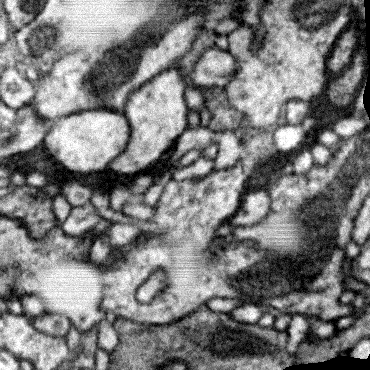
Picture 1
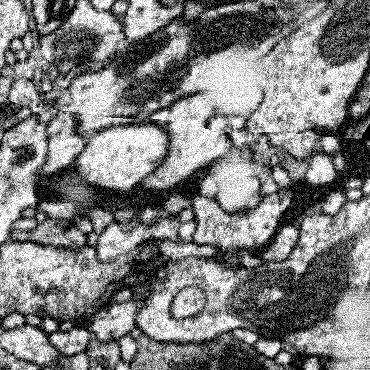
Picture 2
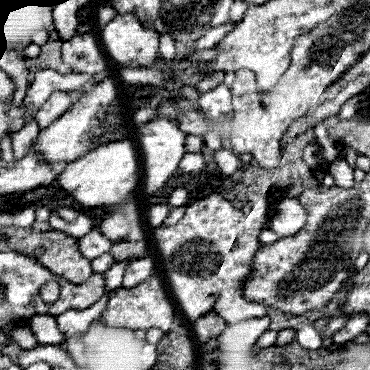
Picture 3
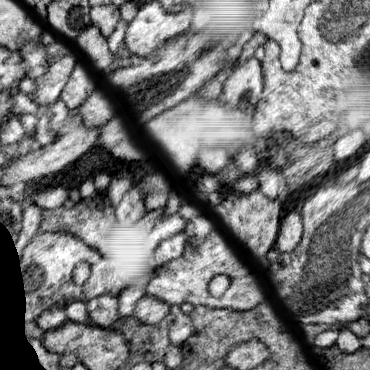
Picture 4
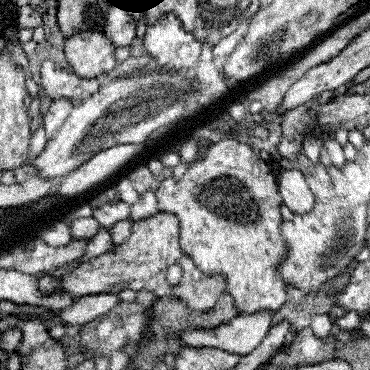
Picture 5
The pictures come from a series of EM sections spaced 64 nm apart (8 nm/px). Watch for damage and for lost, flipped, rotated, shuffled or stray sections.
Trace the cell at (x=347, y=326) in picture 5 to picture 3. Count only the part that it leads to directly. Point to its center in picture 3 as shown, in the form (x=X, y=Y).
(x=358, y=324)

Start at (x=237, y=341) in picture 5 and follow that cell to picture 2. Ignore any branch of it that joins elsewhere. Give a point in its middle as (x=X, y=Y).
(x=269, y=347)

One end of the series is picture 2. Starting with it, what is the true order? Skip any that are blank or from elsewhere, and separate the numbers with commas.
2, 1, 4, 3, 5

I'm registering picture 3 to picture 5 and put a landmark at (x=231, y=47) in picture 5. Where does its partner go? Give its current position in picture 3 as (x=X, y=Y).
(x=194, y=55)

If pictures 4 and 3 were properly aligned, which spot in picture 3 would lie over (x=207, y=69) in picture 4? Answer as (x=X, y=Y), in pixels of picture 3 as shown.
(x=178, y=88)

